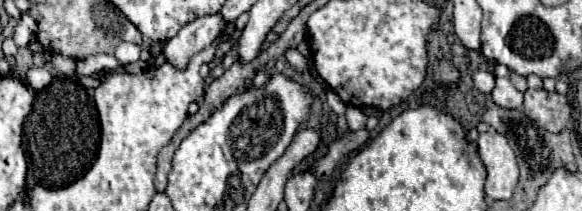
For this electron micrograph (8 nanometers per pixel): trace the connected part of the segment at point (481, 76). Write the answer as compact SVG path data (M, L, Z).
M478 70L478 72L474 74L474 86L476 86L480 92L484 92L484 94L492 92L492 88L494 88L494 74L490 74L490 72L486 72L486 70Z

